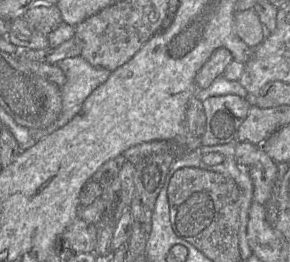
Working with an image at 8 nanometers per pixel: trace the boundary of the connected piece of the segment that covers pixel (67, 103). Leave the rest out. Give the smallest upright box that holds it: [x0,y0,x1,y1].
[19,56,111,151]

